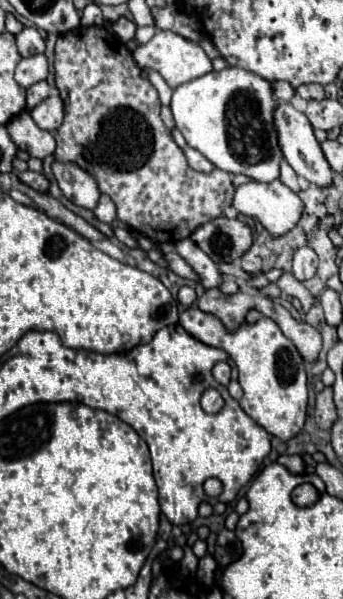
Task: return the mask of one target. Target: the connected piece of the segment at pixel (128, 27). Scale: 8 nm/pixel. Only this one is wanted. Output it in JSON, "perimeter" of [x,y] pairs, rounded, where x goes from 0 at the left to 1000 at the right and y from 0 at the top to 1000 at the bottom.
{"perimeter":[[[347,28],[341,35],[329,35],[324,38],[324,45],[318,45],[359,72],[376,72],[388,62],[394,62],[394,52],[399,52],[399,42],[388,38],[388,35],[376,35],[376,32],[364,32],[364,28]]]}

